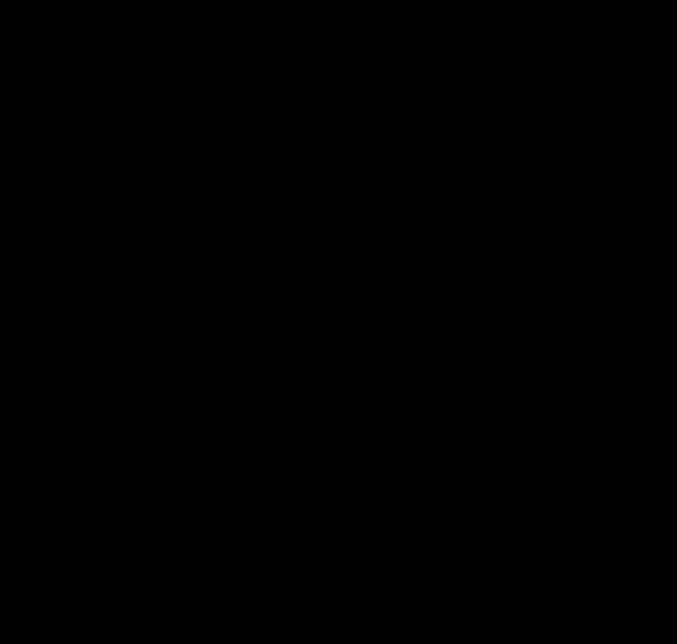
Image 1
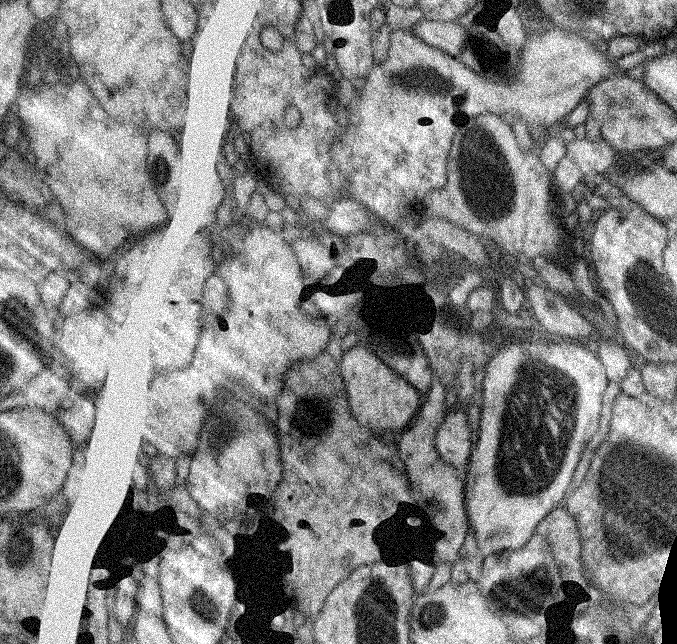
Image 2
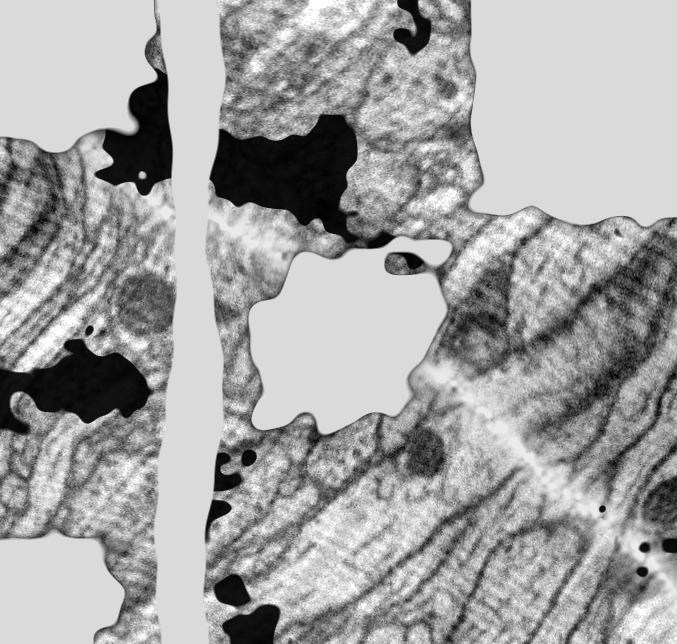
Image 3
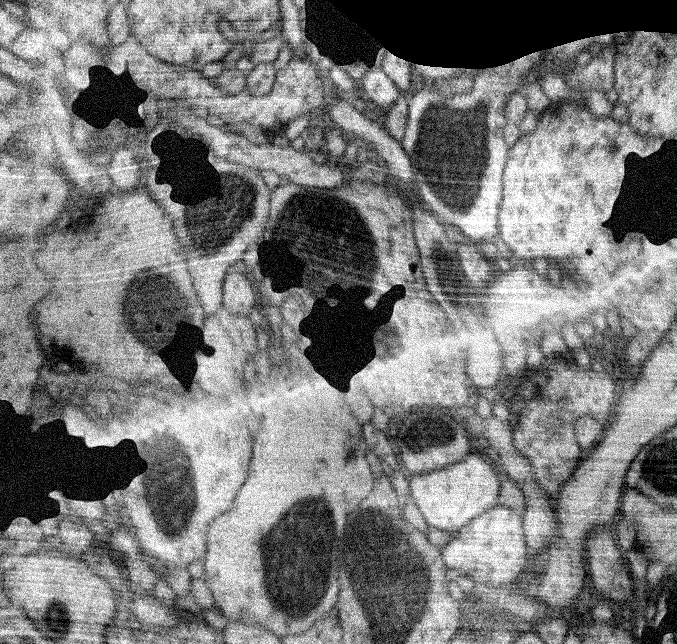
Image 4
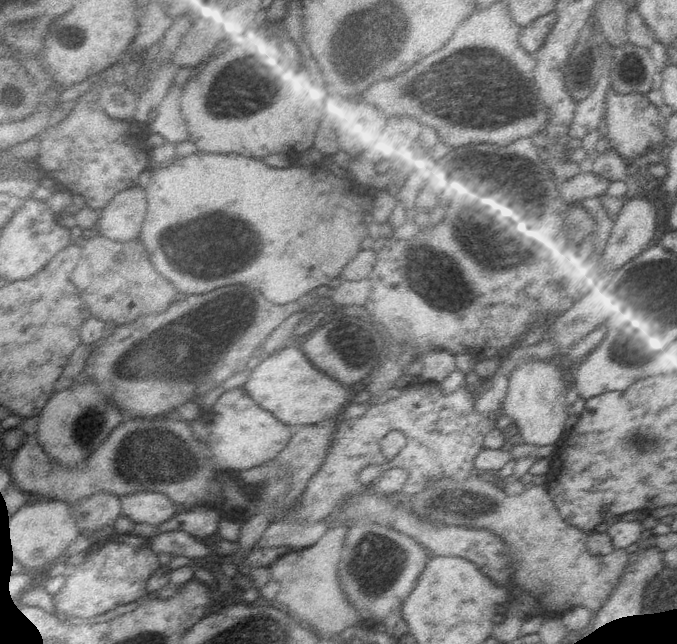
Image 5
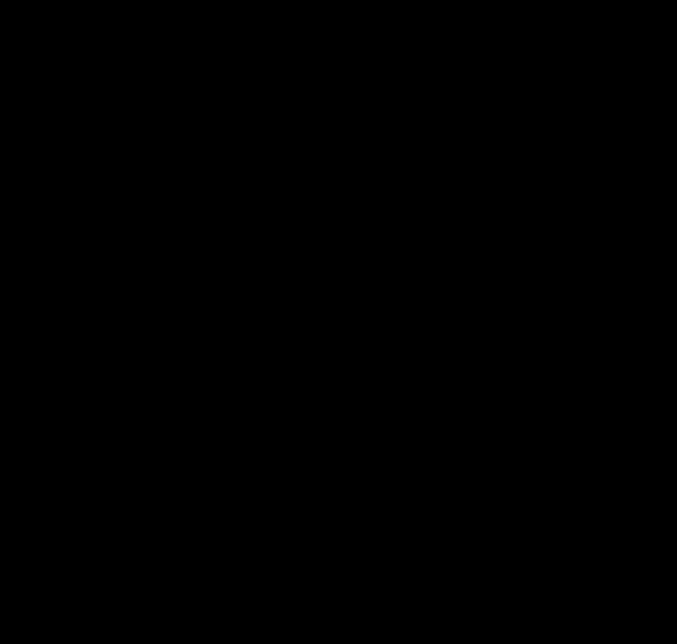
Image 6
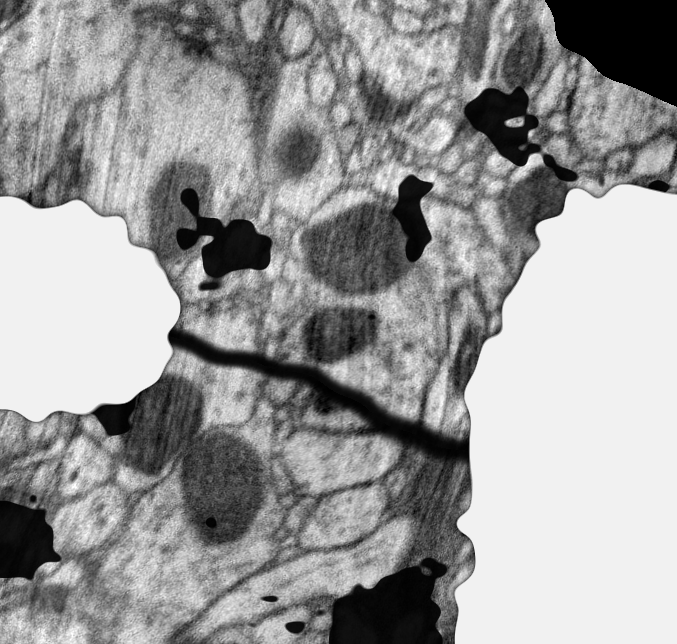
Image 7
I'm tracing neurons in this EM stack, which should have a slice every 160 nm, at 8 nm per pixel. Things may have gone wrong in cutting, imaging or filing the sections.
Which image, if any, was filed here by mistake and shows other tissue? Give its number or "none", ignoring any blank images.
3

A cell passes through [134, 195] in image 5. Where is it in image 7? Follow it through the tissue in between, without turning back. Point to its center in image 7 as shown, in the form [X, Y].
[84, 469]

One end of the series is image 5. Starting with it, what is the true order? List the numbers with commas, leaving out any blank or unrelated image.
5, 4, 7, 2

